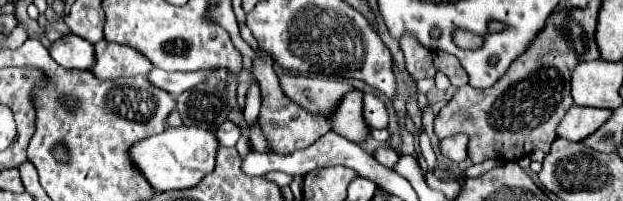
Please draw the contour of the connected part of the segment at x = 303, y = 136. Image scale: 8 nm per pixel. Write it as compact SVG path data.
M254 49L254 55L256 55L256 59L252 61L252 73L258 79L260 91L262 91L262 107L260 107L258 123L260 123L263 133L269 140L269 152L288 155L288 153L294 153L298 149L306 149L318 137L322 137L330 127L324 121L320 121L320 117L304 113L302 107L294 105L288 97L284 97L284 93L282 93L282 89L278 85L278 77L276 77L276 73L272 69L274 61L266 53L262 53L258 49Z

